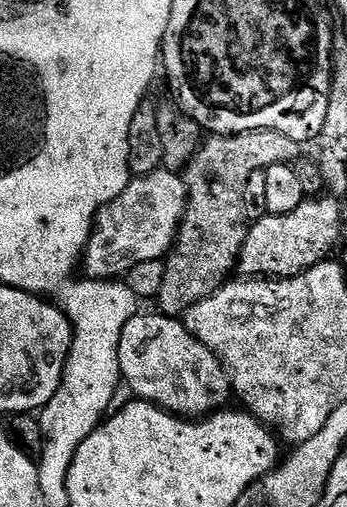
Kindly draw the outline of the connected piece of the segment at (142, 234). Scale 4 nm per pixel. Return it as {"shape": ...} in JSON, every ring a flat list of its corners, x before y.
{"shape":[[162,169,151,173,150,175,139,175,130,178,127,189,123,189,123,193,119,193,119,197,115,197,115,201,111,201,103,210,98,213,97,218,93,220,93,231,89,234,89,243,85,246,83,254,83,271,90,279,112,279,124,277,129,270,135,265,139,265,139,261,155,261,156,259,164,260,172,251,174,243,177,241,177,230,181,227,181,218,185,216,185,181,178,172,168,169]]}

